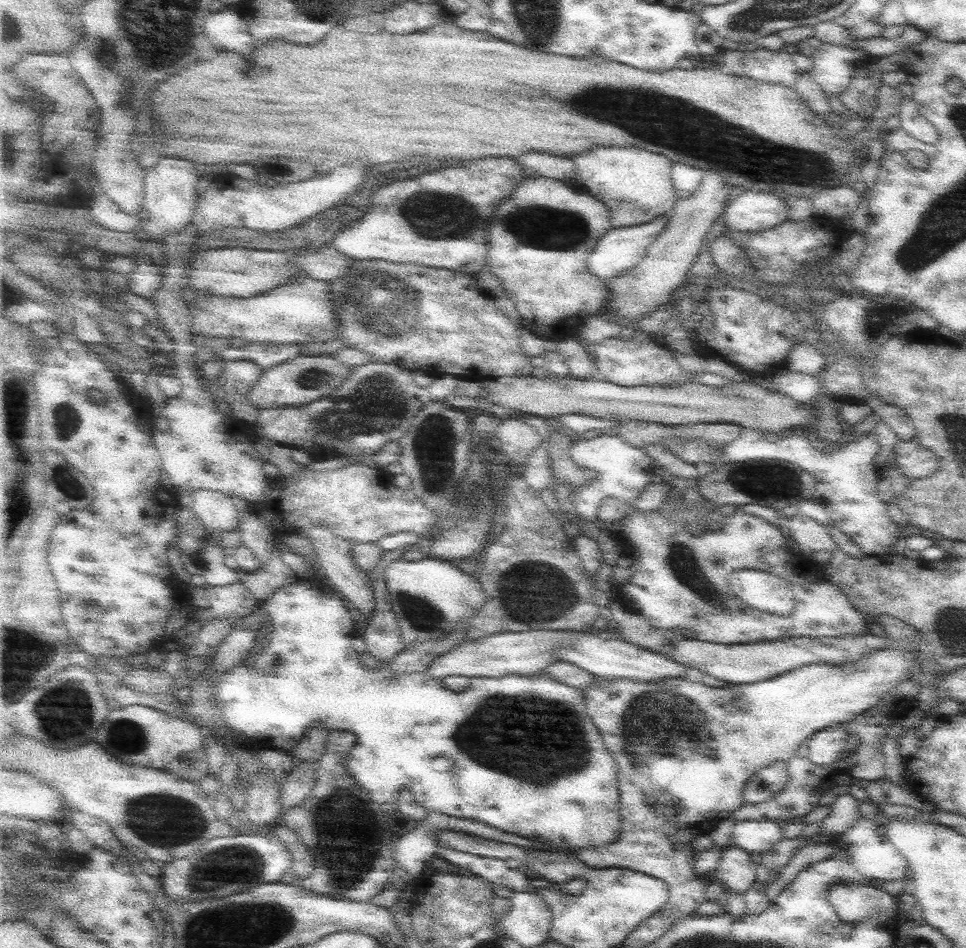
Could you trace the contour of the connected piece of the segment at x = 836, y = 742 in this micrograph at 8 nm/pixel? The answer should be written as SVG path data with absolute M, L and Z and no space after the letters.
M845 725L832 726L819 730L811 739L808 739L809 758L816 766L828 766L840 758L849 737Z

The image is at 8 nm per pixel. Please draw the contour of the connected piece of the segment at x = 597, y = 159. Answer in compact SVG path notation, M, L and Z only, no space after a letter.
M594 146L588 152L572 156L572 160L576 164L576 175L569 184L574 190L591 194L606 204L612 228L652 222L672 211L678 200L671 178L672 161L664 154L654 154L638 146Z

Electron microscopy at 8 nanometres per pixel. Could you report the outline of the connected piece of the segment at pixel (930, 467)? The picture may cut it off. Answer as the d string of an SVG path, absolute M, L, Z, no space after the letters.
M899 440L894 451L894 464L910 480L928 478L940 468L940 457L916 440Z

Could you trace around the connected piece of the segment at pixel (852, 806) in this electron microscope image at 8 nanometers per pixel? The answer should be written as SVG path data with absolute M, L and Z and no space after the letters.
M850 793L840 794L831 804L830 813L822 821L820 834L841 836L850 830L850 827L856 823L856 819L861 814L860 810L858 810L858 803L859 800L856 800Z

